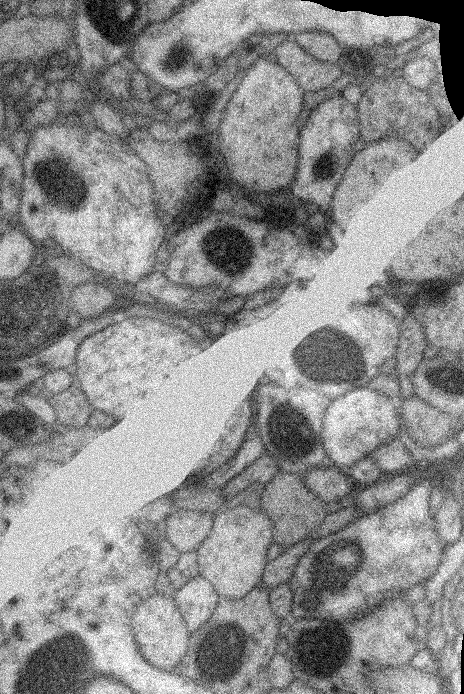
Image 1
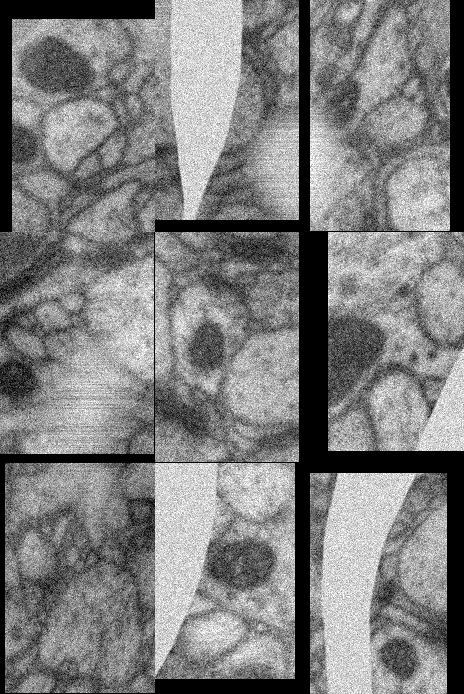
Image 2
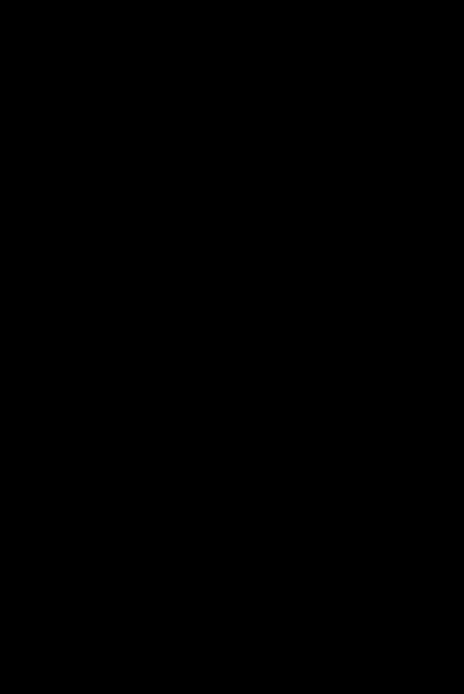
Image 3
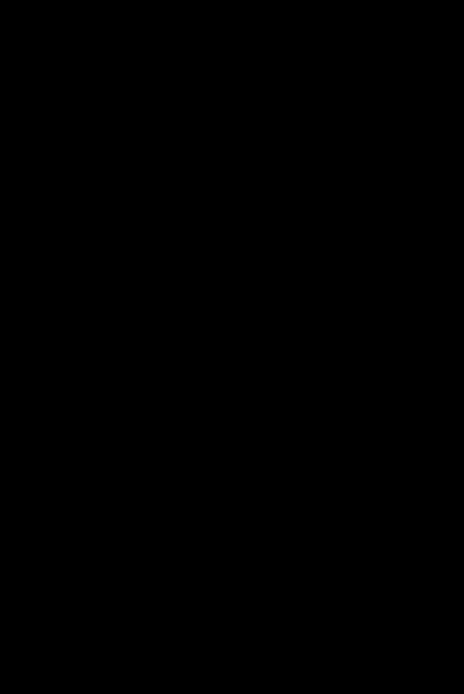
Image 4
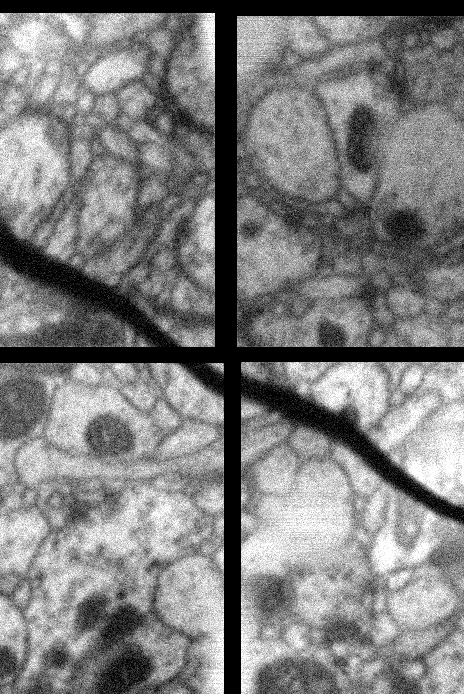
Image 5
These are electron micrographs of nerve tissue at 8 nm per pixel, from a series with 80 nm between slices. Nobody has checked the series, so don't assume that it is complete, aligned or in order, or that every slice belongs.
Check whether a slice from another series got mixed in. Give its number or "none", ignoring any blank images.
none

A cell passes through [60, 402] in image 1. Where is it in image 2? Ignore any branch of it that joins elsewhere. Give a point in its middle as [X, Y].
[74, 349]

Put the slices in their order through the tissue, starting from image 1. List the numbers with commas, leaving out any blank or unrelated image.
1, 2, 5

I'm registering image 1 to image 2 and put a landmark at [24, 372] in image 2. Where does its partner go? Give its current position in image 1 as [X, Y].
[33, 423]

